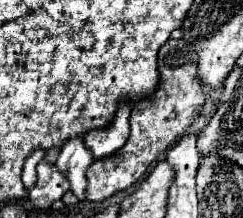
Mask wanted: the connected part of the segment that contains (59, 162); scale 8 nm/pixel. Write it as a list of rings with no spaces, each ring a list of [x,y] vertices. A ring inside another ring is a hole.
[[[82,137],[78,139],[70,139],[58,159],[56,159],[56,167],[66,175],[68,183],[70,183],[70,191],[78,197],[78,201],[86,199],[86,169],[94,163],[90,151],[84,147]]]

